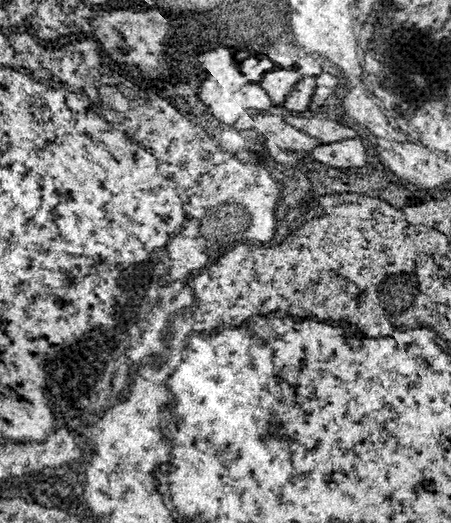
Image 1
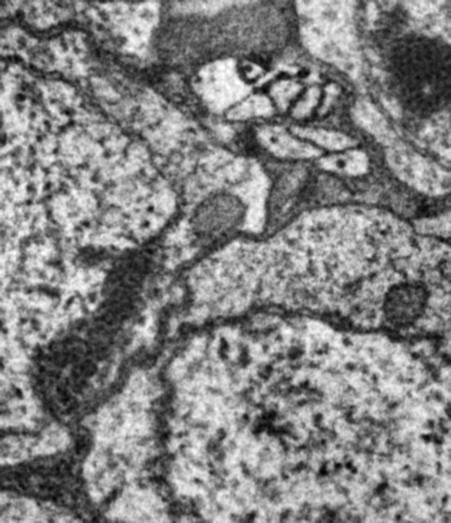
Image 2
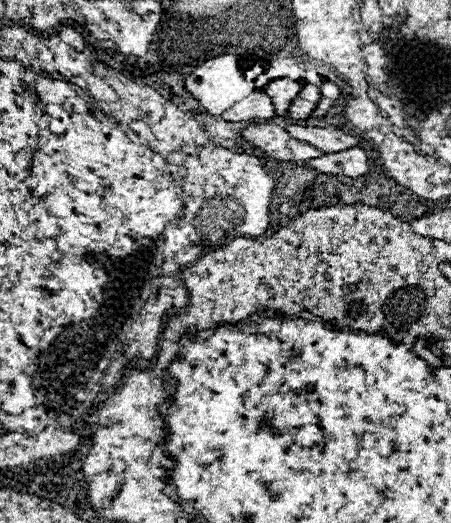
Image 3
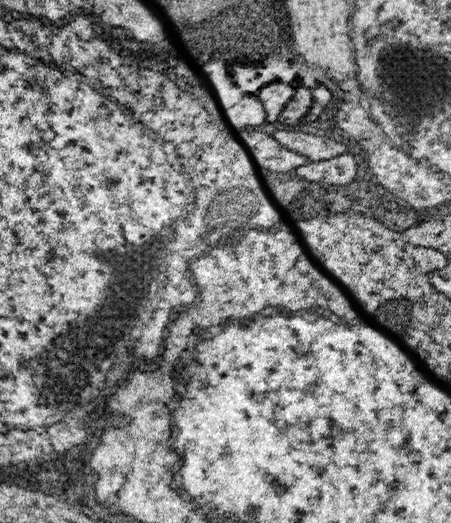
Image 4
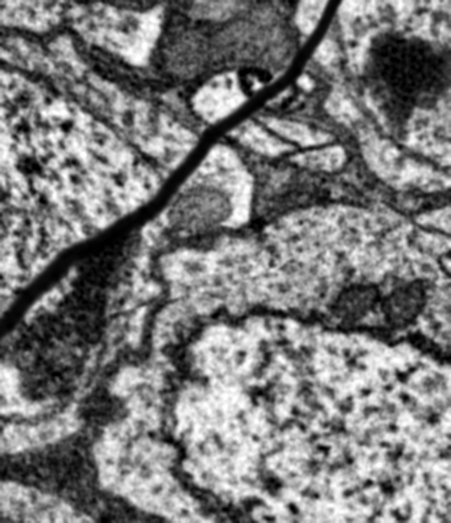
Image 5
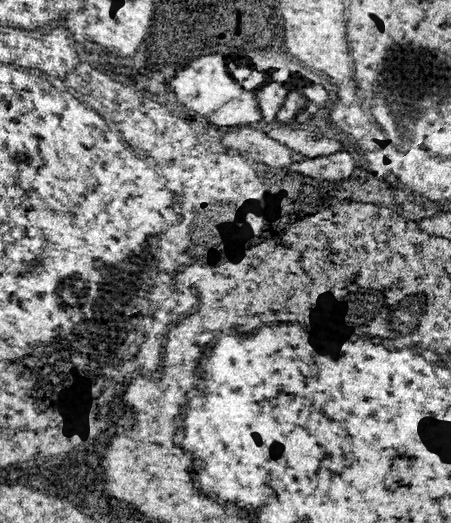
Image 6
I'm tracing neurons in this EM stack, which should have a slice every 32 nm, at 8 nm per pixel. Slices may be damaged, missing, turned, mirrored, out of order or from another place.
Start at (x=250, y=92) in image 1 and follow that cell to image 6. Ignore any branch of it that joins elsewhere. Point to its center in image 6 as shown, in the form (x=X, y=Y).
(x=244, y=110)

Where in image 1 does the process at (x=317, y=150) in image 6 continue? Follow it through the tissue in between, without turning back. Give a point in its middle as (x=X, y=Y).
(x=325, y=130)

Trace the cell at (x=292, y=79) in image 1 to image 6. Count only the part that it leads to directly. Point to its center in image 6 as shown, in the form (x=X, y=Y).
(x=271, y=96)

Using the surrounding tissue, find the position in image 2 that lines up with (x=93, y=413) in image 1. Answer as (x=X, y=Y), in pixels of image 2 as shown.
(x=85, y=404)

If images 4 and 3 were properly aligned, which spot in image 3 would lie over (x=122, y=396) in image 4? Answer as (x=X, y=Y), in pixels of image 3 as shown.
(x=117, y=400)

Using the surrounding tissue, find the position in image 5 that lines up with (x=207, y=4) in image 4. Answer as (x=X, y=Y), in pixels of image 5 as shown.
(x=223, y=11)

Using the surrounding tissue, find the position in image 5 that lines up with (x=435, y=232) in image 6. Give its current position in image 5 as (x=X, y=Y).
(x=430, y=226)

